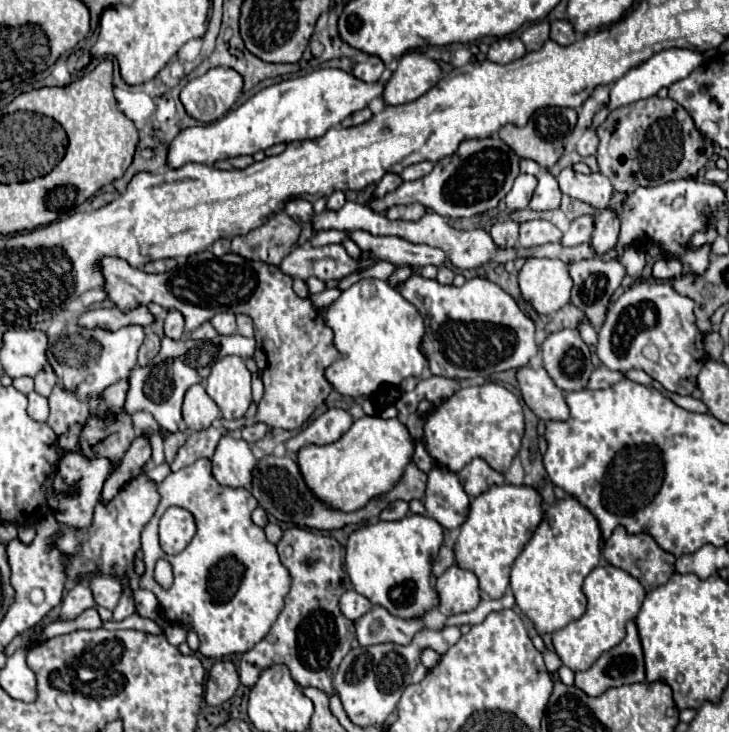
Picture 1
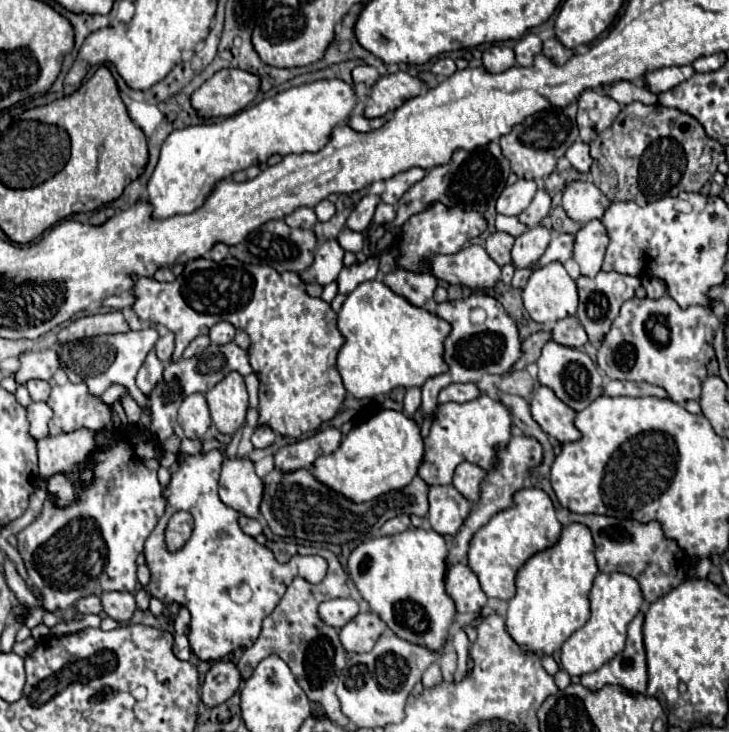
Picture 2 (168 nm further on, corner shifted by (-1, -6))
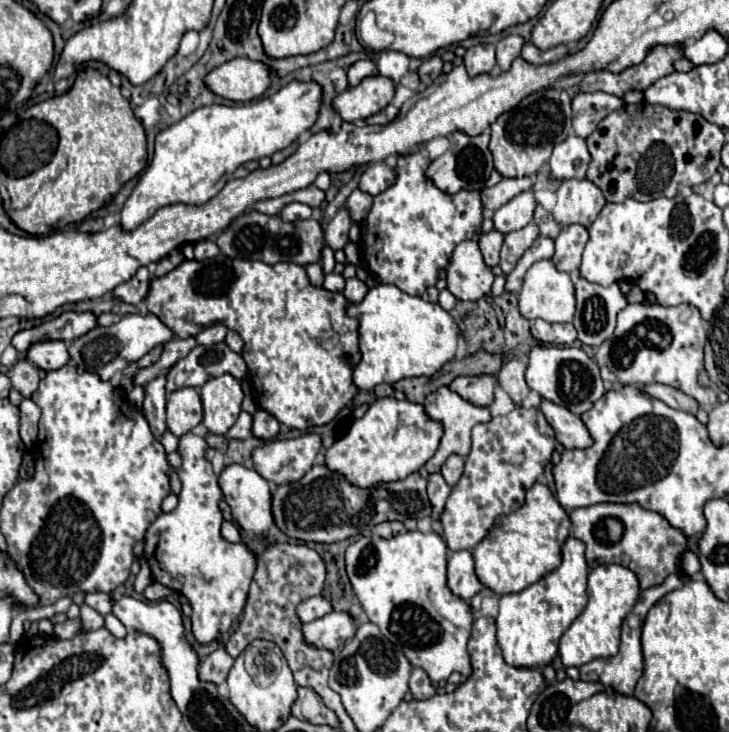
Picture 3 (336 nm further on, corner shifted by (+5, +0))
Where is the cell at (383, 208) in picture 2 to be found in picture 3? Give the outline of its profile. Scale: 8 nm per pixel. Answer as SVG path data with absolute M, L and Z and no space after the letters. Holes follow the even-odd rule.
M355 190L349 198L347 198L347 208L351 210L351 218L355 222L361 222L365 220L365 216L369 214L369 208L373 206L373 196L361 192L361 190Z

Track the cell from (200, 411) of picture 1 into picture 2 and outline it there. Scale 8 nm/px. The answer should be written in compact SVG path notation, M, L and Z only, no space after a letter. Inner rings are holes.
M191 394L183 400L177 416L179 426L187 438L203 438L211 426L211 416L207 410L207 400L203 394Z

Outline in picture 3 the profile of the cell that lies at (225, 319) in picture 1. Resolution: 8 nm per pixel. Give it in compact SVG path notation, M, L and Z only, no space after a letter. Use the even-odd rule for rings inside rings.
M213 324L213 326L207 326L203 332L199 332L195 338L197 338L199 344L209 346L209 344L223 342L225 340L225 334L227 334L227 328L223 324Z

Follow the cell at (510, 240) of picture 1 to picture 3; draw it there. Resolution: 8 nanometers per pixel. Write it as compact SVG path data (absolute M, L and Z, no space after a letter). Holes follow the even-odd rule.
M491 230L487 234L481 234L479 238L479 248L483 252L483 260L487 266L497 266L499 264L499 250L503 244L503 234L497 230Z

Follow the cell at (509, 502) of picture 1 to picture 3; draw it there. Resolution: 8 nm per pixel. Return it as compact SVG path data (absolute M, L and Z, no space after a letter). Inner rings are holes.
M535 482L525 494L525 504L517 512L499 516L489 534L473 548L475 574L483 586L499 596L521 592L559 566L559 550L569 532L571 522L567 512L559 506L545 484Z

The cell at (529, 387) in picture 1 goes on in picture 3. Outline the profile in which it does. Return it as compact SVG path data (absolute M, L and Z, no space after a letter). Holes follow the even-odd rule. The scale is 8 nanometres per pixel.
M541 400L539 410L543 412L547 424L555 430L555 438L565 448L587 448L593 444L593 438L589 436L589 430L585 428L583 420L569 412L565 406Z

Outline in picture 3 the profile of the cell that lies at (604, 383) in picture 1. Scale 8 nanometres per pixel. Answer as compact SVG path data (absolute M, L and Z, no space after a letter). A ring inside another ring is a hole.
M645 384L643 386L645 392L653 398L659 398L663 400L665 404L669 404L671 408L677 408L677 410L685 410L685 412L691 412L695 414L697 412L697 400L693 400L691 396L685 396L683 392L671 388L671 386L665 386L665 384Z

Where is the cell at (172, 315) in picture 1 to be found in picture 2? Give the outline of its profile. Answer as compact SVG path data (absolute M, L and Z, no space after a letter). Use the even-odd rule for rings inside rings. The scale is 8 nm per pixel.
M167 332L165 336L159 338L159 342L155 346L155 354L157 354L157 358L161 362L167 362L171 358L171 354L173 354L173 348L175 348L175 336L171 332Z

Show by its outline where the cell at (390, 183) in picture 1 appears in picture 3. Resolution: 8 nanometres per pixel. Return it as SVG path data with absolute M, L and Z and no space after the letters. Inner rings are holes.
M341 208L335 218L331 218L331 222L327 224L325 230L325 240L333 250L339 250L347 244L349 240L349 228L351 228L351 220L349 220L349 208Z

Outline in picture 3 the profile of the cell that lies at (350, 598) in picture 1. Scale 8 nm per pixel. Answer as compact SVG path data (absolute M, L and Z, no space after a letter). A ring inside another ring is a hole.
M313 596L297 606L297 616L301 618L301 622L313 622L329 612L333 612L333 604L325 596Z

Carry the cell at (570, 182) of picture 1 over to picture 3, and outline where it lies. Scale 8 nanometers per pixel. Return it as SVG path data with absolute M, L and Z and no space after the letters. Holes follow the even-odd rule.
M587 178L563 180L557 190L557 206L553 208L553 218L561 226L569 226L575 222L591 226L605 204L607 200L603 198L601 190Z

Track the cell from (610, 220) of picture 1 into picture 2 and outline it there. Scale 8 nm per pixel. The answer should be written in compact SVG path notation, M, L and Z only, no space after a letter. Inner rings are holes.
M599 220L587 222L575 234L573 260L579 264L583 276L595 276L601 270L603 256L607 250L607 234Z

